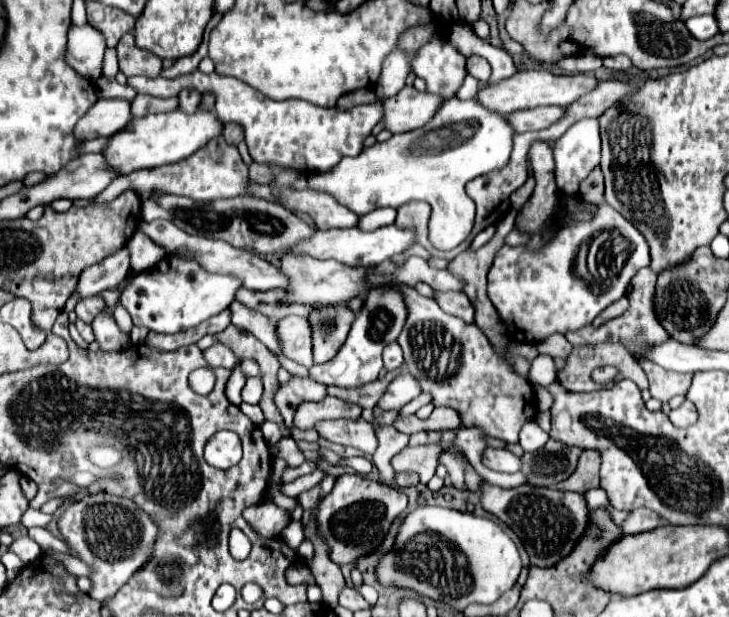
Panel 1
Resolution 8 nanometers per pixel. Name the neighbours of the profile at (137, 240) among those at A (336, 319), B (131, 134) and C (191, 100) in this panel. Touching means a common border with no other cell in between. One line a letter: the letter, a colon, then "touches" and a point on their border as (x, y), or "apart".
A: apart
B: apart
C: apart

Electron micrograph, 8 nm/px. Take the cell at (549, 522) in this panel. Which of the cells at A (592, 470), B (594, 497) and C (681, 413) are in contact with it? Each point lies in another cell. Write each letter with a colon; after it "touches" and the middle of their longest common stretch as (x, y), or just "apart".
A: touches (570, 490)
B: touches (586, 503)
C: apart

